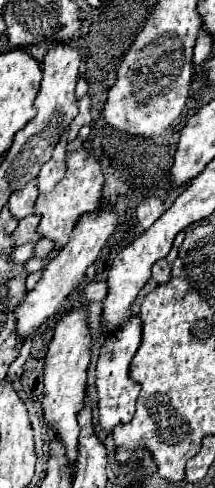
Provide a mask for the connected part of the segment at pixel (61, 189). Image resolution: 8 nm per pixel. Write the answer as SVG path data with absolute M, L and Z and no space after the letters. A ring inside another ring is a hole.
M76 150L66 156L66 176L54 186L52 194L46 194L44 198L36 200L36 212L42 214L42 220L36 230L42 238L50 238L54 242L56 252L64 246L64 242L68 242L68 236L74 224L80 220L80 216L98 210L102 198L102 186L104 186L104 176L100 164L90 152Z

